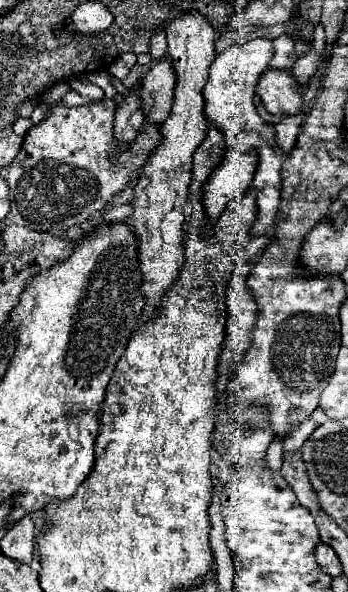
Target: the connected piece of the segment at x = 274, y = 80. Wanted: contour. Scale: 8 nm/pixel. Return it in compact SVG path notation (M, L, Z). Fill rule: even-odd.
M266 70L258 80L258 92L268 112L276 116L294 116L300 112L304 90L286 70Z

